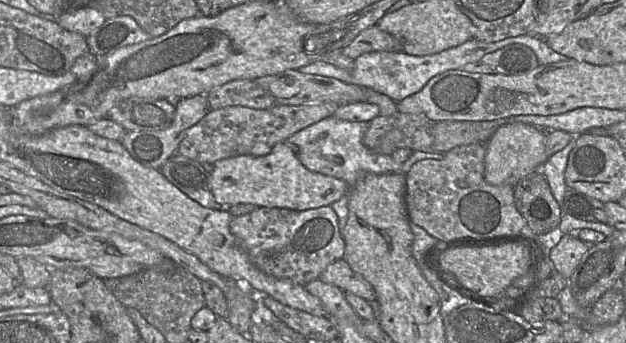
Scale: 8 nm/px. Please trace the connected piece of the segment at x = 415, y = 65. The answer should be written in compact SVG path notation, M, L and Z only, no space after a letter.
M520 35L505 38L496 42L485 42L471 39L456 47L426 56L409 55L403 51L368 52L360 55L354 60L354 68L352 71L346 71L322 61L313 62L297 70L305 74L333 77L344 83L374 89L390 97L395 102L399 102L404 98L419 92L434 76L448 70L460 69L464 65L478 61L484 55L512 43L521 43L531 48L537 56L539 65L548 65L569 59L567 56L557 53L552 48L550 48L546 43L546 40L541 37L534 35Z

